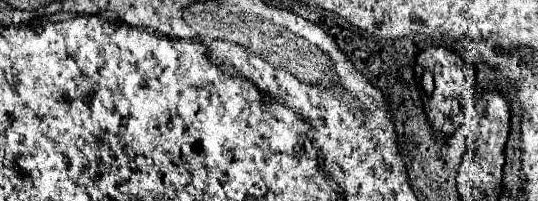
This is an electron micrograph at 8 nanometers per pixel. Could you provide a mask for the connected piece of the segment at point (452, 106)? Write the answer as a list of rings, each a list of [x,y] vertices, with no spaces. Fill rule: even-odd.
[[[428,47],[418,53],[416,61],[420,61],[426,69],[432,69],[434,89],[432,89],[432,95],[426,105],[426,109],[432,109],[432,113],[428,113],[428,121],[432,123],[432,127],[438,133],[450,135],[450,133],[454,133],[454,129],[458,125],[464,123],[464,119],[466,119],[464,111],[466,111],[466,107],[470,107],[474,103],[476,73],[458,53],[454,53],[446,47]]]

